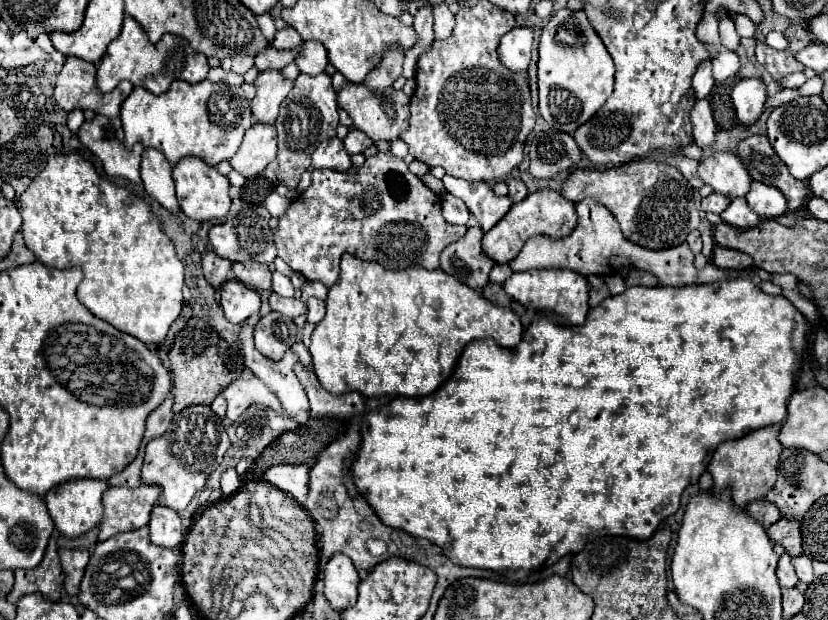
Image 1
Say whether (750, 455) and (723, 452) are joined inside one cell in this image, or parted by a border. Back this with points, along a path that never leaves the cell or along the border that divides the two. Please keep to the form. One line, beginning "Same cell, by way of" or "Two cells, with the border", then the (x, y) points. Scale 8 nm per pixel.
Same cell, by way of (749, 450)

